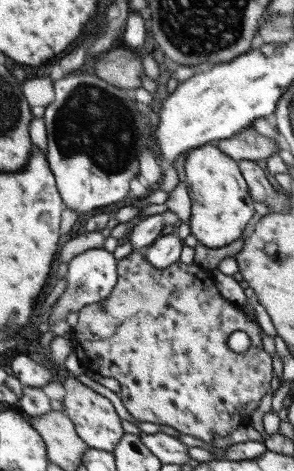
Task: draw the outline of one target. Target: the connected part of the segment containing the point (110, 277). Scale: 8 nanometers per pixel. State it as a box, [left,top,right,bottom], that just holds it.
[49,249,117,321]

